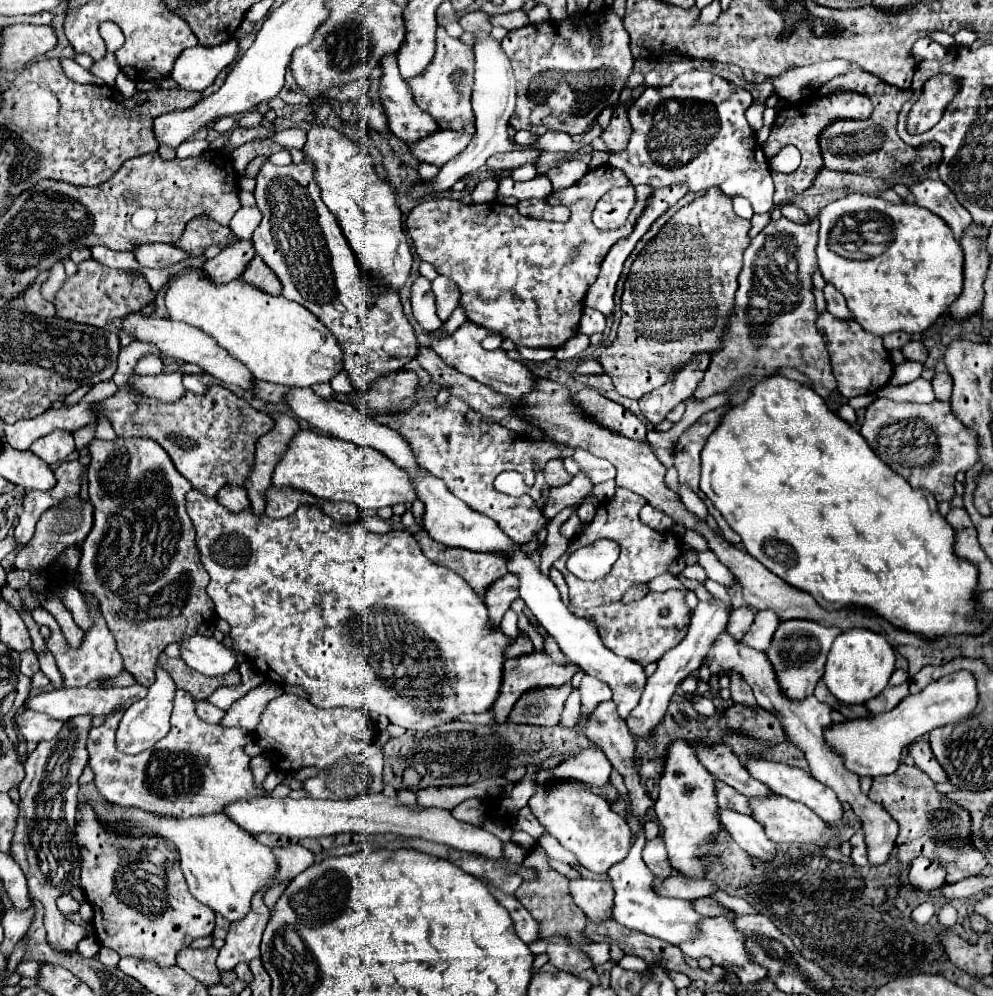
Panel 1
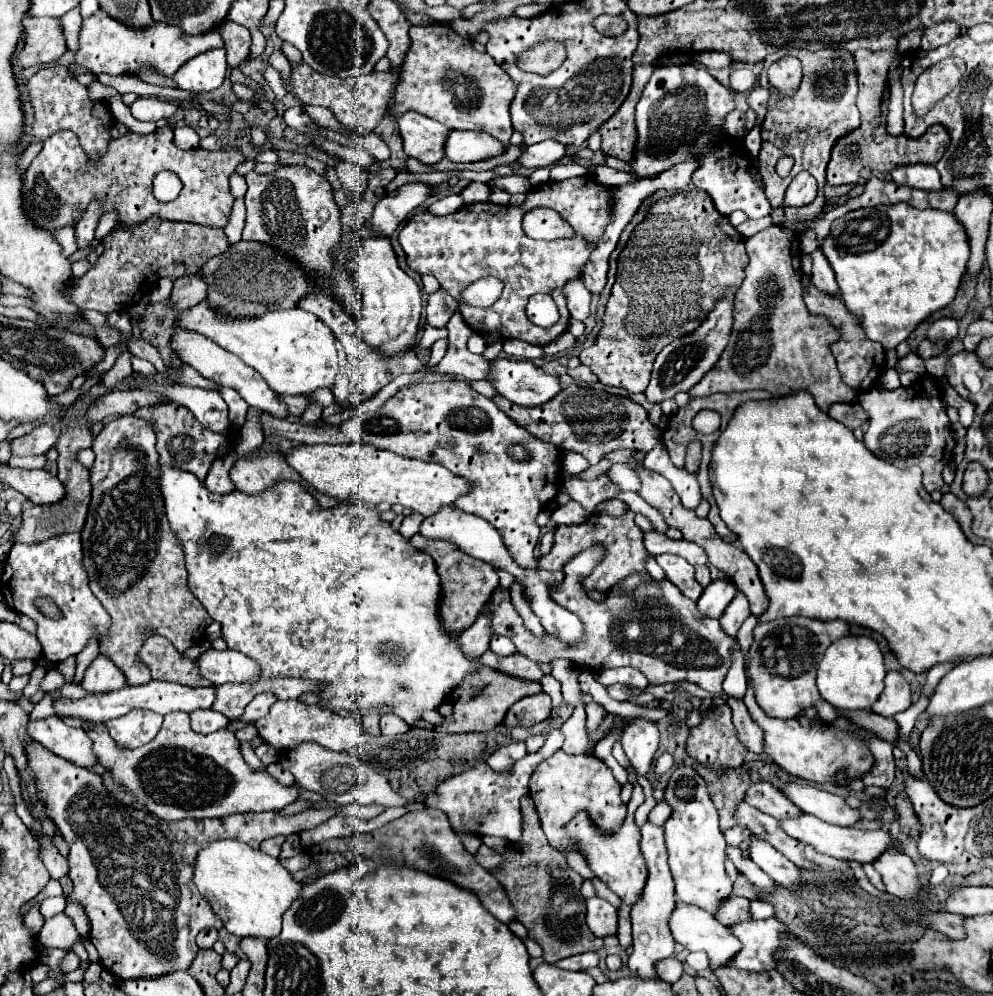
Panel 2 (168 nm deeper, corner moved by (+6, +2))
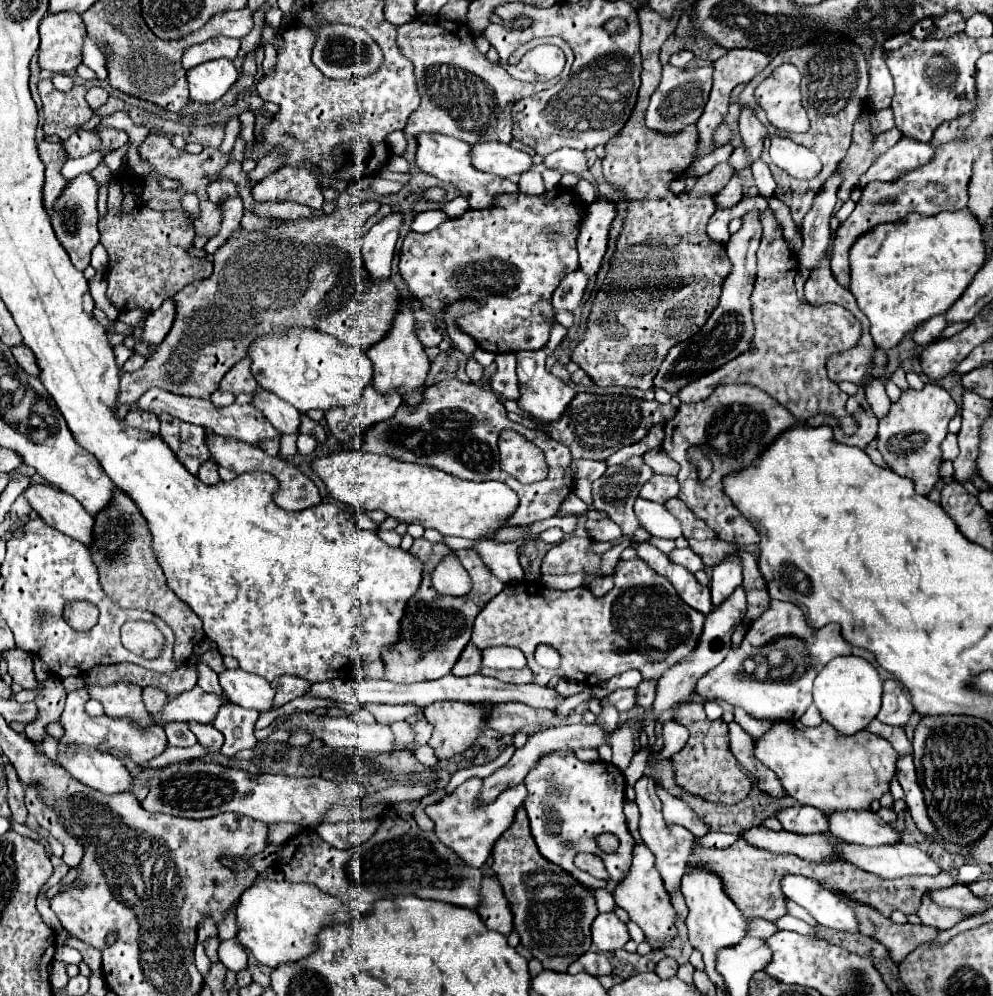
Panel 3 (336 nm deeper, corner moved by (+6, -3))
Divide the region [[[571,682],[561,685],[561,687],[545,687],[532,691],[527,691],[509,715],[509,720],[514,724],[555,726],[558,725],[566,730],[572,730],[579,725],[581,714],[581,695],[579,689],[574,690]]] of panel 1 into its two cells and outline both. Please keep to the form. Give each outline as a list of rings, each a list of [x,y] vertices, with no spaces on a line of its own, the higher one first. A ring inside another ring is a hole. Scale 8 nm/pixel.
[[[571,682],[561,687],[545,687],[527,691],[509,715],[514,724],[555,726],[561,718],[565,701],[574,688]]]
[[[576,689],[570,693],[569,698],[565,701],[564,709],[559,718],[558,726],[566,730],[572,730],[579,725],[581,714],[581,695],[579,689]]]

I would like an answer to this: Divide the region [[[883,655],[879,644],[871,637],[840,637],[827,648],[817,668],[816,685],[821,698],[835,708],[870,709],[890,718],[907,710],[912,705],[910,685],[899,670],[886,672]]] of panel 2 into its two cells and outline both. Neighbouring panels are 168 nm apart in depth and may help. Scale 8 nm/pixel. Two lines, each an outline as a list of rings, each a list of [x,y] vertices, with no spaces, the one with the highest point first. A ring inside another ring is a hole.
[[[840,637],[827,648],[817,668],[816,685],[821,698],[839,709],[870,709],[884,689],[883,655],[879,644],[871,637]]]
[[[899,670],[886,672],[883,692],[870,710],[875,714],[890,718],[900,711],[907,710],[912,705],[912,692],[909,686]]]

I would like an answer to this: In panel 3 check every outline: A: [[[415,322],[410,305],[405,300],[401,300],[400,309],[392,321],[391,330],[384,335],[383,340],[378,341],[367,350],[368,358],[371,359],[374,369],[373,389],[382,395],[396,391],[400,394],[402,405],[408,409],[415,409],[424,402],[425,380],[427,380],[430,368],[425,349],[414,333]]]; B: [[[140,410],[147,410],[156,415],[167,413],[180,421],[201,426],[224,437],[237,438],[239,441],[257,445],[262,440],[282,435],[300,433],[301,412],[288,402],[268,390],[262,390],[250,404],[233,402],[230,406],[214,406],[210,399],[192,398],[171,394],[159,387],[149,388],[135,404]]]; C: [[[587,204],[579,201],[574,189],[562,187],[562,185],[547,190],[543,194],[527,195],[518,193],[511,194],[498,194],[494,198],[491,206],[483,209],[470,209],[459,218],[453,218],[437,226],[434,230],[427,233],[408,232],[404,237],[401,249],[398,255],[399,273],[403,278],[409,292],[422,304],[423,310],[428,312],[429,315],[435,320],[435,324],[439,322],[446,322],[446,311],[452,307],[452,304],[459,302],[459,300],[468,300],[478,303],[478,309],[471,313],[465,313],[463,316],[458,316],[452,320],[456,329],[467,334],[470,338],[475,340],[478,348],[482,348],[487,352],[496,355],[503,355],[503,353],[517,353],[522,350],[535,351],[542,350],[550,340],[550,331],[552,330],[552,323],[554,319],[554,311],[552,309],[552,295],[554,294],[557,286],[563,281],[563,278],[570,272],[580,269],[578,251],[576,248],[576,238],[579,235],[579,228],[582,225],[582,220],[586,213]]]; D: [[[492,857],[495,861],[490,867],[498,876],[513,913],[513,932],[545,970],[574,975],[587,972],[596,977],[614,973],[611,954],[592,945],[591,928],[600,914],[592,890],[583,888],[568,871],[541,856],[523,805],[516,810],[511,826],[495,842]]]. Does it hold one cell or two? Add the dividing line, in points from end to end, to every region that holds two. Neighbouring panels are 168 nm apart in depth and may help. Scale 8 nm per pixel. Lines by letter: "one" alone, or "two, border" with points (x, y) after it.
A: one
B: two, border (251, 403), (266, 419), (280, 435)
C: one
D: two, border (592, 948), (577, 957), (568, 966), (568, 972)

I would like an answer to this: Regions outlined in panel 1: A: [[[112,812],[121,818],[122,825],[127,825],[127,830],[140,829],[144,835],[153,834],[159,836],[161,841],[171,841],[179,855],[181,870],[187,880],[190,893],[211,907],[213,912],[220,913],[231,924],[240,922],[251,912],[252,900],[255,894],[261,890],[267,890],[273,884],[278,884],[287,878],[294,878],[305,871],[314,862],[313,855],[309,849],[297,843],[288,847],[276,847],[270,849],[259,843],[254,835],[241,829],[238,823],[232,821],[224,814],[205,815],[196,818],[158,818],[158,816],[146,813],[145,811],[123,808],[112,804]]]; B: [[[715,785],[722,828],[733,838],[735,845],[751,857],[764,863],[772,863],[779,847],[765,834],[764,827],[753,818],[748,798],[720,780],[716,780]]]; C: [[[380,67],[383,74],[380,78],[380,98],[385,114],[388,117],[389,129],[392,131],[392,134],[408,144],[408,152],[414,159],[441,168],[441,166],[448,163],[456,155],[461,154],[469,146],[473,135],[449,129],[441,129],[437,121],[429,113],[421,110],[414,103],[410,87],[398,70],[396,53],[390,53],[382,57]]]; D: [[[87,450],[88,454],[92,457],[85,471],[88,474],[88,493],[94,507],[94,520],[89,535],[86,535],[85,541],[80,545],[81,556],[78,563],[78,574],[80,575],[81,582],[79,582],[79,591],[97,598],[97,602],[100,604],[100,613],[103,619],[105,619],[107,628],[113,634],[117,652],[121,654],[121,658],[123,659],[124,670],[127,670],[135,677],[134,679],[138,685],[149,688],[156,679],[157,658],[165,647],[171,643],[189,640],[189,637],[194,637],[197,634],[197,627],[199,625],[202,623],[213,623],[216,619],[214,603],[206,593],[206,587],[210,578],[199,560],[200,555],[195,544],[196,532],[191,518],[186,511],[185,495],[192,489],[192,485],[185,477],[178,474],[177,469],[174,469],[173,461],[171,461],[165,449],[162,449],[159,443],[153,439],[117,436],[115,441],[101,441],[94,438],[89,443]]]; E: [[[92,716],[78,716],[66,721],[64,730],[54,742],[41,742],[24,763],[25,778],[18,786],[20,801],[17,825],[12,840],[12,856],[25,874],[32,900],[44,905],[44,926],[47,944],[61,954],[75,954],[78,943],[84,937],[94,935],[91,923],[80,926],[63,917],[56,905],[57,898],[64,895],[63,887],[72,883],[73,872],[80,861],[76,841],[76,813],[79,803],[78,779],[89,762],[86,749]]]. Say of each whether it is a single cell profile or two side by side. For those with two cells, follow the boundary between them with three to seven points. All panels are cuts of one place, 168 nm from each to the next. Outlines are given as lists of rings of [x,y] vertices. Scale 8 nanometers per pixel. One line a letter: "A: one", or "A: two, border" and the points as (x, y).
A: two, border (272, 849), (272, 853), (277, 861), (277, 875), (273, 880), (274, 883)
B: two, border (720, 809), (729, 808), (751, 816)
C: two, border (439, 127), (437, 130), (408, 146)
D: one
E: one

